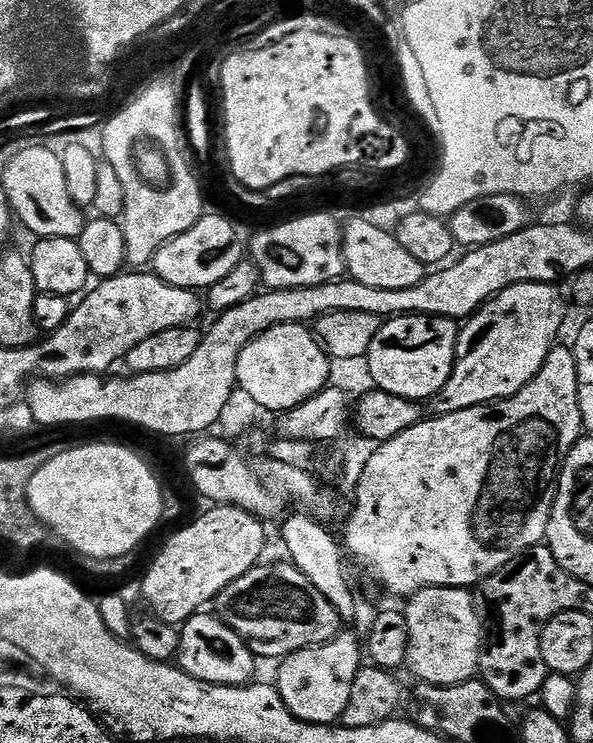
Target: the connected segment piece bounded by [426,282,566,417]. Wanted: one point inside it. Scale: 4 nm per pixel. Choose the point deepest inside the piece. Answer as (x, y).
(499, 350)

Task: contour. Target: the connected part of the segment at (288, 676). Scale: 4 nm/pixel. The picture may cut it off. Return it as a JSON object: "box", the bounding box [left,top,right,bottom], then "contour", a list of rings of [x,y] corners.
{"box":[274,634,362,724],"contour":[[[341,634],[325,644],[291,652],[279,664],[274,686],[292,713],[308,724],[336,724],[344,715],[346,702],[350,702],[350,689],[362,666],[362,644]]]}

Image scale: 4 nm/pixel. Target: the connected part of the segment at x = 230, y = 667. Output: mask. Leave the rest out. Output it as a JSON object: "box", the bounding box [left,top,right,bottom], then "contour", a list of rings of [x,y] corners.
{"box":[178,610,257,684],"contour":[[[201,610],[185,620],[179,629],[180,651],[178,667],[186,674],[204,684],[247,684],[256,672],[257,657],[252,655],[248,643],[230,626],[220,621],[219,616]]]}

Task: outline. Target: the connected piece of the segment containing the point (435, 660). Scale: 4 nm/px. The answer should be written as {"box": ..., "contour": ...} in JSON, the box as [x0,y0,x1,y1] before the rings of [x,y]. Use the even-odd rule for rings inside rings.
{"box":[403,588,480,688],"contour":[[[424,588],[407,597],[408,608],[403,609],[408,627],[407,671],[412,671],[422,684],[437,684],[449,688],[455,684],[464,684],[477,675],[480,667],[478,614],[473,593],[466,588]]]}

